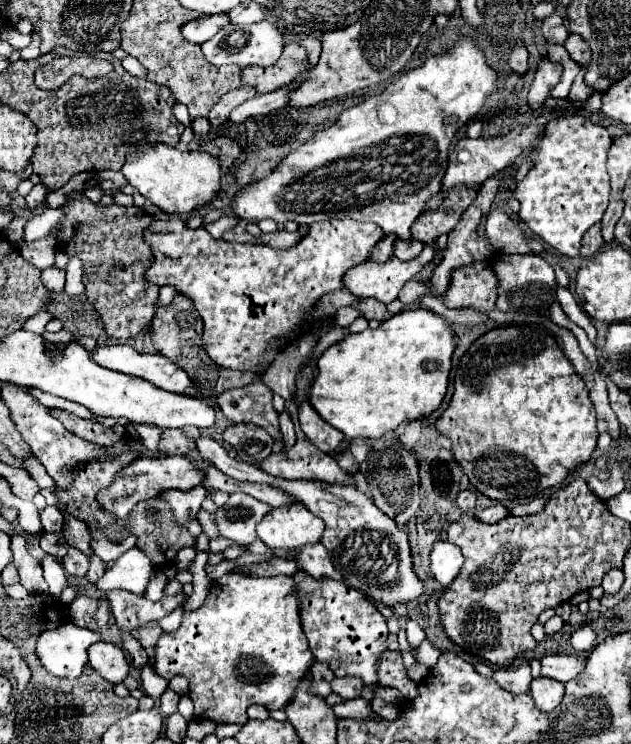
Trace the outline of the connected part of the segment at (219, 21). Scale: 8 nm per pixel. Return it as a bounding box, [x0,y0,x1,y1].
[181,14,229,44]

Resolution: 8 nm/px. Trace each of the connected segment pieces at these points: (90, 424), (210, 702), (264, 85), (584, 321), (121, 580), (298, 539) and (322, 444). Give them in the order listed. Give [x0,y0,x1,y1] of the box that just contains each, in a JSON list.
[[53,408,125,446],[153,572,313,724],[241,44,305,94],[557,286,601,352],[95,546,157,596],[257,502,325,548],[299,400,343,454]]

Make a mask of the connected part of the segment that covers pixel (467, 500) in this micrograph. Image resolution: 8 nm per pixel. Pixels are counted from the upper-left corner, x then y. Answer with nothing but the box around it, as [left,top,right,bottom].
[457,490,477,510]

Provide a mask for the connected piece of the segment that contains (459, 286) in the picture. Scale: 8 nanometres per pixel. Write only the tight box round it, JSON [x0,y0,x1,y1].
[443,262,497,312]

